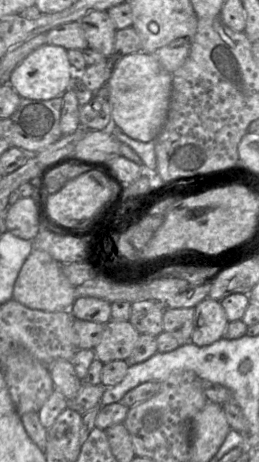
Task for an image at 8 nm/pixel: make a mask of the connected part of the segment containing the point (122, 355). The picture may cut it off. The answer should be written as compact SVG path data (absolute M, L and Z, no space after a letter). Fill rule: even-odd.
M110 320L105 324L100 342L93 349L103 364L115 360L127 360L140 333L129 321Z

